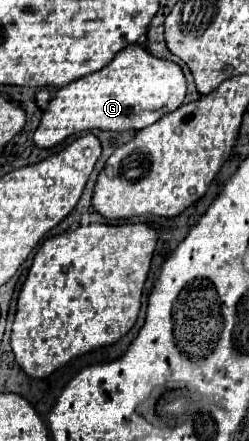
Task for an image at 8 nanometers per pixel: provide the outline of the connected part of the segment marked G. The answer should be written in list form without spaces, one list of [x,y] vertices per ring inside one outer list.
[[[129,45],[123,49],[107,67],[85,75],[63,89],[49,101],[47,111],[33,135],[39,149],[51,149],[65,141],[67,137],[87,131],[139,131],[163,115],[175,111],[185,99],[185,77],[177,63],[153,57],[139,45]]]

